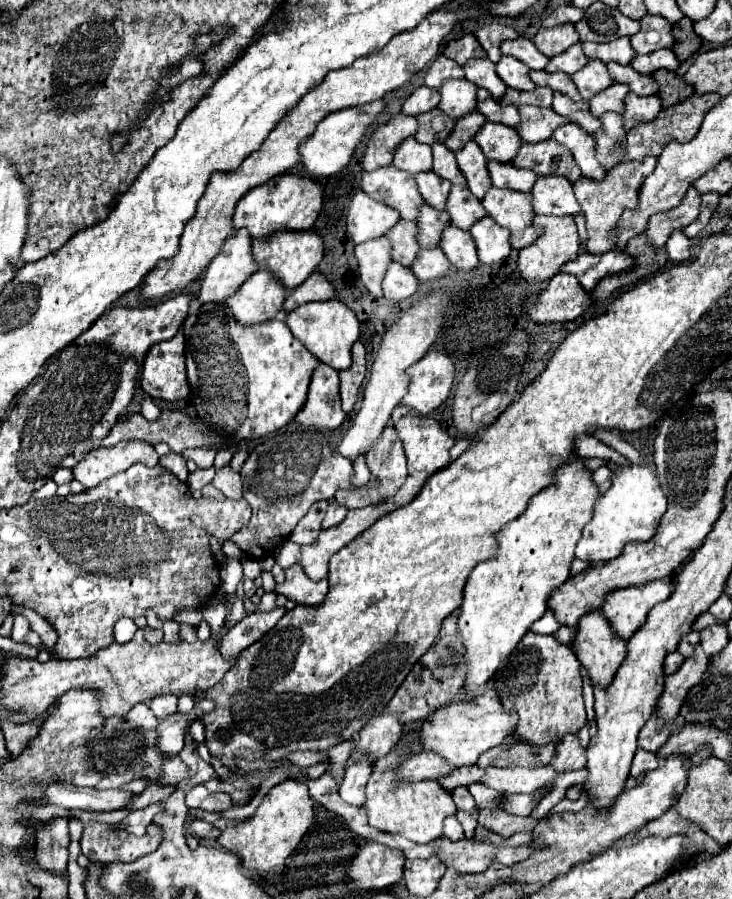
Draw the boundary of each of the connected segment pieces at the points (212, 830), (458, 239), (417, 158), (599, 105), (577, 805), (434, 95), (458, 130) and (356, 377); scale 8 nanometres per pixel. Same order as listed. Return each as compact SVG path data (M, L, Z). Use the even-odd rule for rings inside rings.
M188 819L186 821L186 831L194 833L200 839L218 839L220 837L220 831L214 825L210 825L202 819Z
M446 227L442 233L440 249L446 253L448 261L460 271L472 271L480 265L476 255L476 243L472 243L472 235L458 227Z
M414 137L406 139L394 155L394 167L410 175L432 171L432 147L418 143Z
M614 83L606 91L600 91L594 99L588 101L592 115L600 117L606 111L614 111L614 113L624 111L624 95L628 95L628 87L624 87L620 83Z
M582 791L582 795L580 795L578 801L562 799L556 807L552 807L552 811L550 811L547 817L556 815L556 813L564 813L564 811L568 811L568 813L578 813L578 811L582 811L582 809L586 807L586 803L588 803L588 799L586 799L586 795L584 795L584 791Z
M420 87L406 99L406 103L402 107L402 113L418 117L422 113L428 113L428 111L436 109L438 103L440 103L440 93L438 91L434 91L430 87Z
M472 111L470 115L462 117L456 121L456 127L452 131L452 135L444 141L444 145L450 149L450 151L458 151L460 147L464 147L464 143L468 143L470 139L474 139L476 131L486 123L484 115L478 113L478 111Z
M356 341L352 347L352 365L346 371L340 371L340 397L342 409L350 413L358 399L360 387L366 377L366 349L362 341Z

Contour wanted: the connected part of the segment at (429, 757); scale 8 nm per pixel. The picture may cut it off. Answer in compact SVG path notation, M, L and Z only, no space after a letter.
M422 751L418 755L412 755L400 765L400 779L408 781L426 781L426 779L438 779L440 775L446 775L448 763L430 751Z

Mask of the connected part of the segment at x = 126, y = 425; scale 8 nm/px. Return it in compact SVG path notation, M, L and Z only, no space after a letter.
M162 411L162 415L160 415L156 421L148 421L148 419L144 419L140 413L124 415L122 419L116 421L116 425L114 425L112 431L110 431L110 435L104 437L104 441L102 441L100 447L116 445L118 441L124 441L124 439L140 439L140 441L146 441L146 443L150 443L150 445L166 443L166 445L170 445L170 449L176 451L176 453L180 453L180 451L186 449L186 447L208 447L208 445L210 445L208 435L194 423L194 419L190 419L190 415L186 415L186 413L182 413L182 411Z

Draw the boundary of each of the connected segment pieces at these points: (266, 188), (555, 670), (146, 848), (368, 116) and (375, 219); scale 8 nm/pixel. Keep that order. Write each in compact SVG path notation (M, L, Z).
M284 173L250 189L238 201L236 213L234 213L234 227L236 229L246 227L250 235L256 239L268 237L272 231L278 231L282 227L294 229L294 231L306 231L316 223L322 209L322 199L324 199L324 187L320 183L316 183L306 175Z
M526 633L516 651L506 659L496 675L492 677L492 685L498 691L500 703L504 709L518 711L518 723L510 735L510 739L528 739L528 743L548 743L552 735L560 735L560 739L572 731L580 731L586 725L586 711L582 701L582 675L580 675L580 661L576 659L572 647L558 643L552 635L536 635Z
M88 823L84 825L84 835L80 845L82 845L82 853L90 861L130 863L142 855L156 851L160 841L162 837L150 837L150 835L136 837L126 831L112 831L110 825Z
M378 99L378 101L372 101L368 105L340 109L336 113L330 113L324 121L320 121L314 135L308 137L300 145L302 167L304 167L306 175L310 175L310 177L330 177L330 175L340 173L350 163L350 159L352 159L354 151L360 147L368 127L376 121L376 117L384 111L384 107L386 107L386 101Z
M358 191L352 197L346 231L354 243L364 243L386 235L398 221L400 213L396 209L370 199L364 191Z

